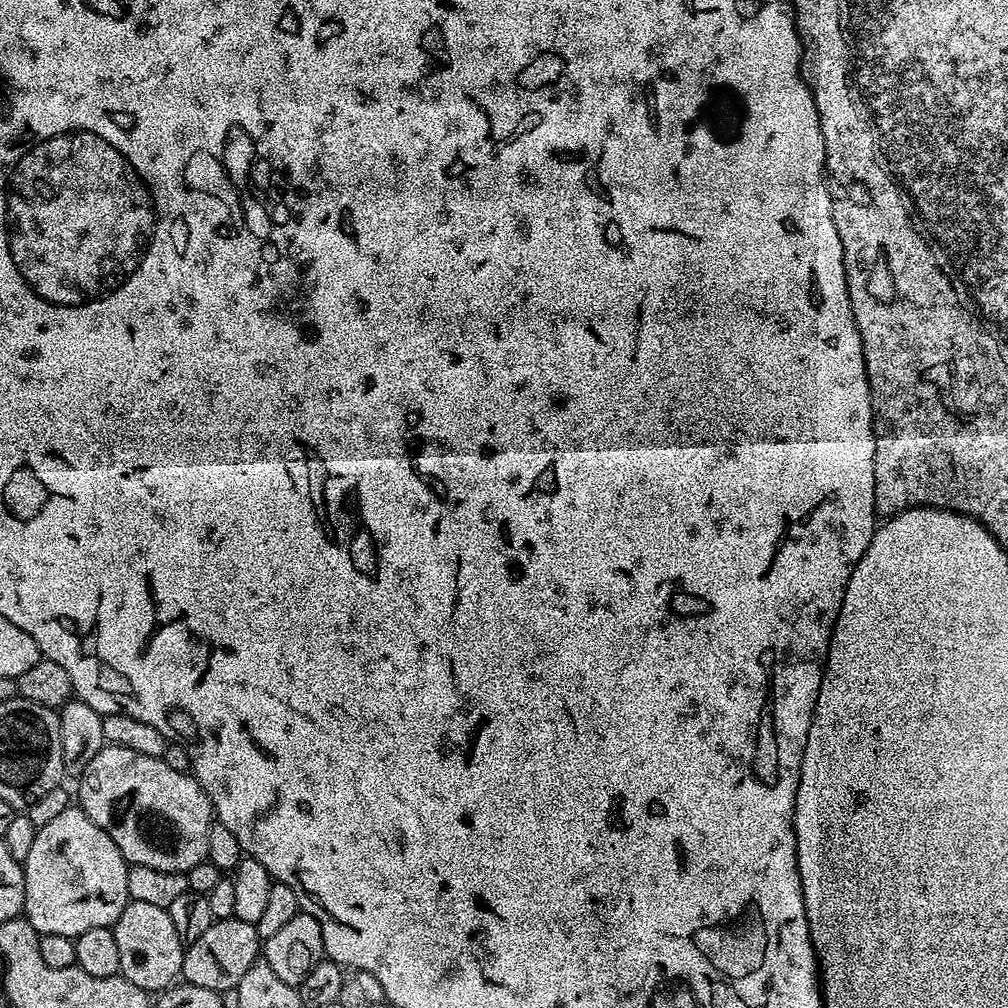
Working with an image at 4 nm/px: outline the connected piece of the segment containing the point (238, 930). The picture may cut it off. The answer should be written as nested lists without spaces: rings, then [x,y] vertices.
[[[235,918],[213,920],[210,930],[204,931],[194,943],[185,947],[180,975],[183,983],[223,994],[235,989],[238,982],[242,982],[242,974],[246,974],[246,970],[254,966],[261,952],[262,941],[256,932],[256,925]]]

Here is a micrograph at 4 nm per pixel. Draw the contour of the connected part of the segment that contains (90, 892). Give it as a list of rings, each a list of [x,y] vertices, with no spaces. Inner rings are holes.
[[[70,806],[57,814],[46,826],[37,828],[30,854],[22,861],[24,866],[23,915],[32,924],[32,932],[49,936],[62,934],[73,938],[86,934],[86,930],[111,928],[128,905],[126,878],[130,867],[122,858],[114,838],[95,824],[79,806]]]

